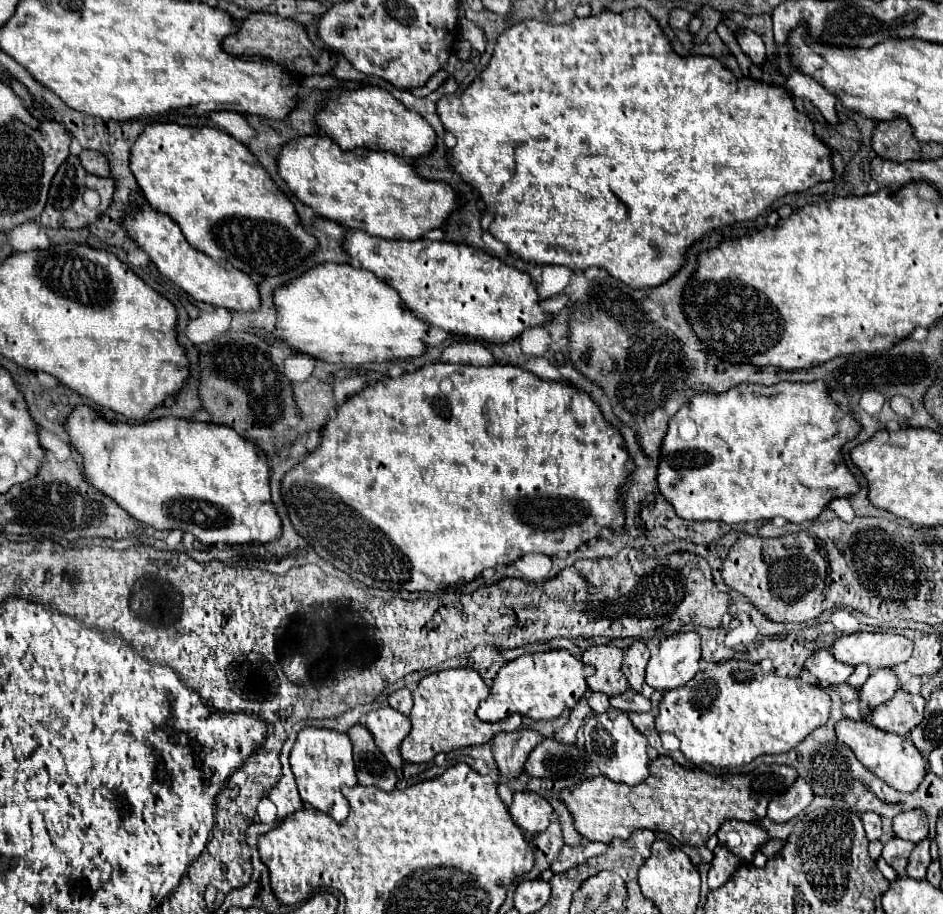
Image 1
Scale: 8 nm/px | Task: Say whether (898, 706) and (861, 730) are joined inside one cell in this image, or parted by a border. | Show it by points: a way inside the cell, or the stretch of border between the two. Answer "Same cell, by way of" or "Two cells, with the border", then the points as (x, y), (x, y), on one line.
Two cells, with the border (870, 718), (872, 726), (878, 727), (880, 730), (892, 734), (909, 736)

